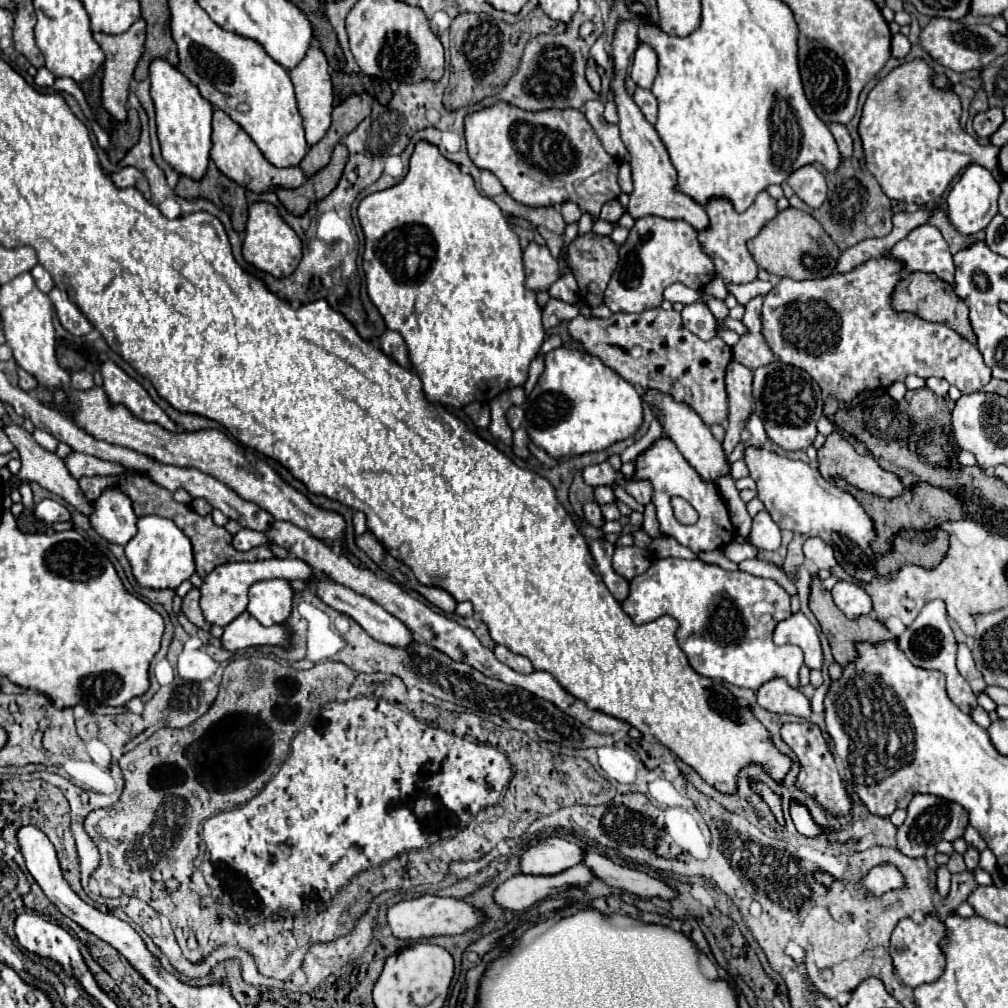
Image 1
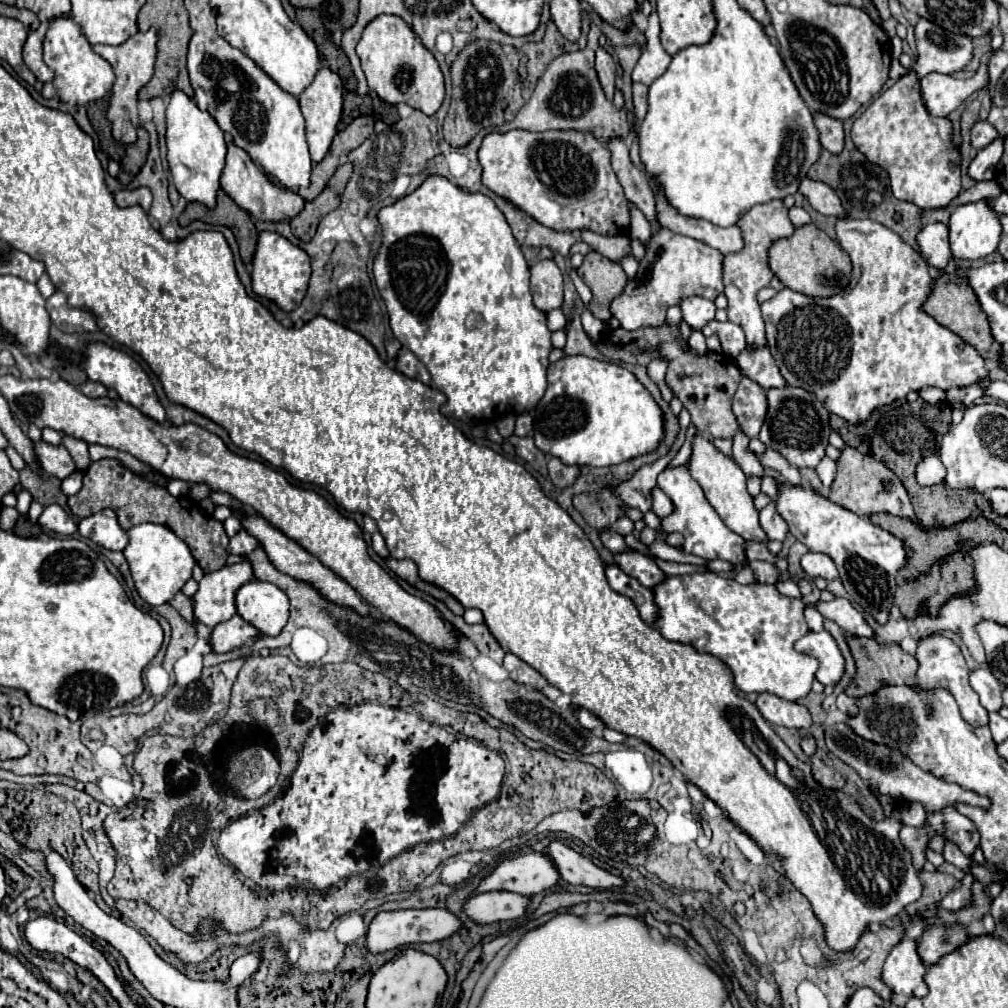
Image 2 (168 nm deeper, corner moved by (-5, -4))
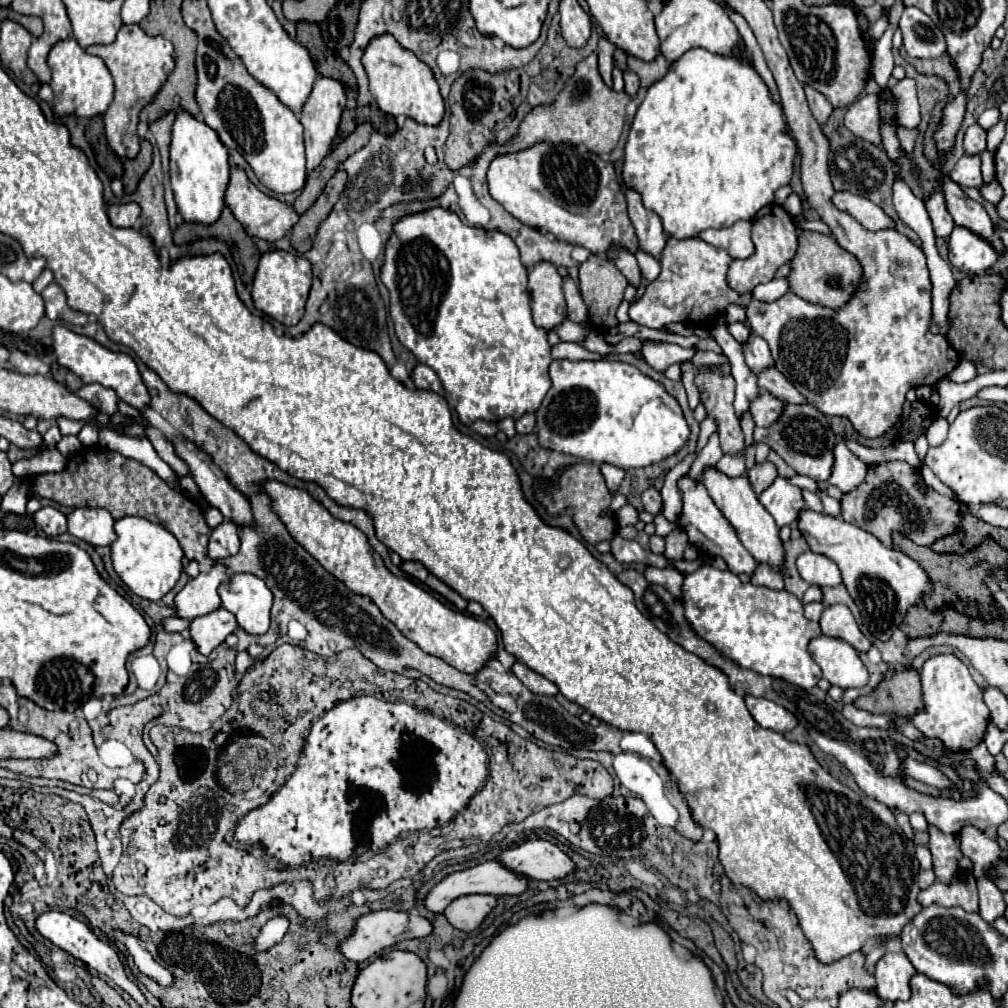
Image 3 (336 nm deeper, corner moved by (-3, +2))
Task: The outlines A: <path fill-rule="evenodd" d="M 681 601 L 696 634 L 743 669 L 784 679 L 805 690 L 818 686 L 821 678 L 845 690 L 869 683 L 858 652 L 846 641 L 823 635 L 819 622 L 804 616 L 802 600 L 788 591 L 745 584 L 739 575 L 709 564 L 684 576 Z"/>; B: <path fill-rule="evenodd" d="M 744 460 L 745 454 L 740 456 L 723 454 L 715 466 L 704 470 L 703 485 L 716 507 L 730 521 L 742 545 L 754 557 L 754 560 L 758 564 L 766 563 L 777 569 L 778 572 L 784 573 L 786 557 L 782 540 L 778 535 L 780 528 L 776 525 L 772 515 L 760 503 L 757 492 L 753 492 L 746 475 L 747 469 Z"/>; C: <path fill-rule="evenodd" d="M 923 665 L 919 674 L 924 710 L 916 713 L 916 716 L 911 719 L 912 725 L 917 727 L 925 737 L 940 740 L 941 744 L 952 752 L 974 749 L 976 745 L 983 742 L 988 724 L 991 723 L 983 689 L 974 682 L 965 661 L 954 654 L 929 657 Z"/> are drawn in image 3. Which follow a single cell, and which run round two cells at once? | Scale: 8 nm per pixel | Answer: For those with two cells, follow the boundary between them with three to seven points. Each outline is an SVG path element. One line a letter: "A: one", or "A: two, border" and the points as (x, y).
A: two, border (821, 634), (816, 636), (807, 645), (807, 650), (819, 667), (823, 677)
B: two, border (714, 468), (731, 477), (745, 475)
C: one

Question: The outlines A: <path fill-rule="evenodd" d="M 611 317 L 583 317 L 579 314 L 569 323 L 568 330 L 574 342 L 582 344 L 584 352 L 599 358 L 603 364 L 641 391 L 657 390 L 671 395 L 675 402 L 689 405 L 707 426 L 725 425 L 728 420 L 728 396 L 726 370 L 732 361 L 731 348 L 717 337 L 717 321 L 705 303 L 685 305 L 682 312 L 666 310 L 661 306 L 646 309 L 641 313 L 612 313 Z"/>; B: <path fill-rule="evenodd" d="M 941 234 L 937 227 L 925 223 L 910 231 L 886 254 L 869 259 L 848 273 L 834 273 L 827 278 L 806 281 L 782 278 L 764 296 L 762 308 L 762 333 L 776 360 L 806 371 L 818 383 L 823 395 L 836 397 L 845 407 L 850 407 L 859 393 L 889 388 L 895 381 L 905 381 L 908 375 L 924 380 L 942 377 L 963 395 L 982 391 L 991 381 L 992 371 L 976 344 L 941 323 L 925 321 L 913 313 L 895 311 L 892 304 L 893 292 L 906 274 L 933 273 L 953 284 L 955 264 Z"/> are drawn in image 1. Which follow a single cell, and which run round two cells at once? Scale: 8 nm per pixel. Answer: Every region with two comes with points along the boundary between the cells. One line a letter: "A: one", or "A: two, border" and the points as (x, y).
A: two, border (681, 313), (681, 322), (702, 340), (708, 340), (716, 336)
B: two, border (889, 251), (891, 256), (897, 258), (903, 264), (903, 272), (905, 274)

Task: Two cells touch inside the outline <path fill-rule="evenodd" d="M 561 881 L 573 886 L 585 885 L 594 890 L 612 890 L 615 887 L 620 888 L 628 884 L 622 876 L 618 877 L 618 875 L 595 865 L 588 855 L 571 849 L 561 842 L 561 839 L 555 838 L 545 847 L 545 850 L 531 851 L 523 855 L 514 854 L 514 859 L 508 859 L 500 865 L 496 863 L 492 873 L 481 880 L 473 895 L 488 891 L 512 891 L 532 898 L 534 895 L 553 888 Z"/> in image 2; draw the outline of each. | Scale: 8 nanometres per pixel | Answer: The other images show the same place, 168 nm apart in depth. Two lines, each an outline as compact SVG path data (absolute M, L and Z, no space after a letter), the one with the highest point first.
M555 838L545 847L554 863L558 866L561 880L570 885L585 885L594 890L612 890L615 887L627 886L627 881L621 876L599 867L592 858L581 851L571 849L561 839Z
M542 851L514 854L514 859L494 865L490 875L481 880L473 895L488 891L512 891L532 898L561 882L558 866Z

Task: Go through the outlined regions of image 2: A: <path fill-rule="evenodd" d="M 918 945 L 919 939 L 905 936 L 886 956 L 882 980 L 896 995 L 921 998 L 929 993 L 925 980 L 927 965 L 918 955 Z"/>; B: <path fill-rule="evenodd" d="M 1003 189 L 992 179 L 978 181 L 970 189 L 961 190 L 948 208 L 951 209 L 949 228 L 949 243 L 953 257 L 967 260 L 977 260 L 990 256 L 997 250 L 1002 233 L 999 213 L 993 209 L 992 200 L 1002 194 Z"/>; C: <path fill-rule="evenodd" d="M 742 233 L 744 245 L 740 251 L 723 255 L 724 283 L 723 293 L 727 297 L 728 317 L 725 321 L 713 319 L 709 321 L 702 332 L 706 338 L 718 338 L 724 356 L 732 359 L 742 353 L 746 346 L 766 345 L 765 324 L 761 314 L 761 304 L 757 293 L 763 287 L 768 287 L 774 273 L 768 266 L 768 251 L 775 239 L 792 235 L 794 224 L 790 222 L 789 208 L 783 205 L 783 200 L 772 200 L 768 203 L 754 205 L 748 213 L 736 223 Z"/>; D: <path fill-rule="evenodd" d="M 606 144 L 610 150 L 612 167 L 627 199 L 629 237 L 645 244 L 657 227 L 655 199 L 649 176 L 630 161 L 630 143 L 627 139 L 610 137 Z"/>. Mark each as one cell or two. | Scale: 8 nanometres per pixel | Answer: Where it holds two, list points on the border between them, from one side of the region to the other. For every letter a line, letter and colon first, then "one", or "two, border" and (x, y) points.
A: one
B: two, border (991, 200), (989, 198), (979, 198), (975, 201), (958, 204), (951, 209)
C: two, border (727, 320), (735, 322), (743, 330), (747, 345)
D: two, border (627, 201), (632, 202), (655, 227)

